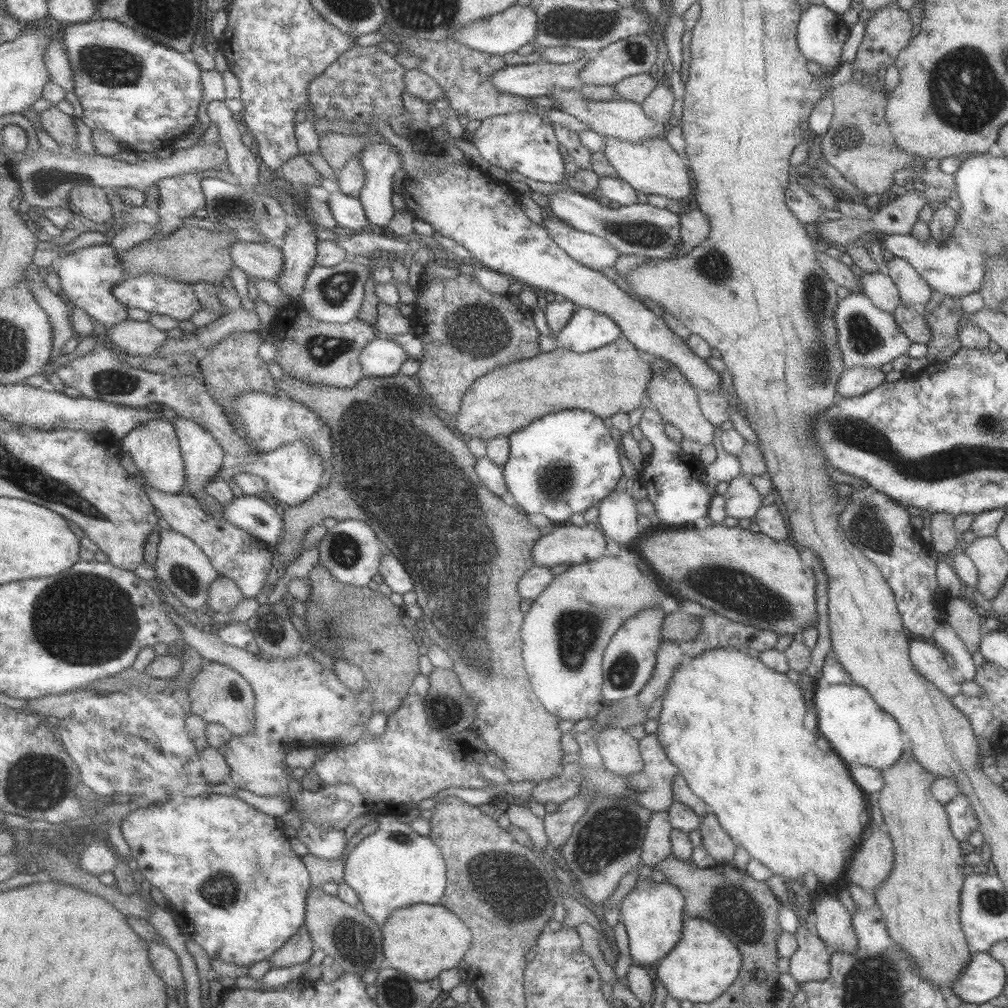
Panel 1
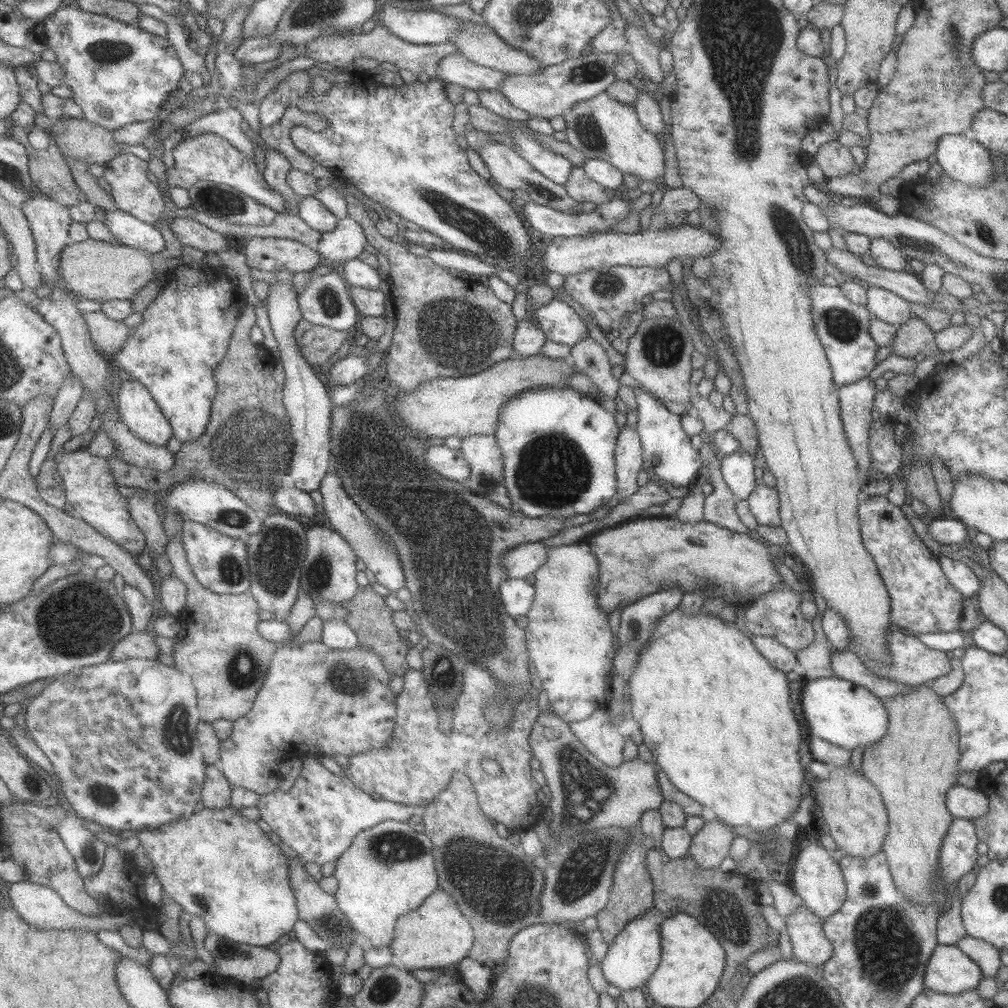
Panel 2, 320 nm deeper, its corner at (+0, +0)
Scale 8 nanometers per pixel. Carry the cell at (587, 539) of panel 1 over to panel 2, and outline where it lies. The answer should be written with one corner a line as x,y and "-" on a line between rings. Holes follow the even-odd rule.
542,542
520,544
503,554
504,571
509,579
526,579
546,564
549,550

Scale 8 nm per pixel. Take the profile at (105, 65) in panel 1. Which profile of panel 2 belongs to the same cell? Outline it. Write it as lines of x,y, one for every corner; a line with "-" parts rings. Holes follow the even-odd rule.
74,4
64,6
52,14
44,22
44,29
50,48
58,55
60,64
66,68
66,85
71,87
74,100
85,110
84,119
113,131
132,122
146,122
156,118
172,92
181,89
180,82
186,76
187,70
179,50
166,37
110,16
88,12
-
103,110
111,110
109,118

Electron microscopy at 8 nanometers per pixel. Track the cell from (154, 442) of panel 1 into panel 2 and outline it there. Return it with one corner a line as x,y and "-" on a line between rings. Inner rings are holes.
136,378
124,381
118,398
126,424
144,440
166,446
170,438
175,436
171,419
164,414
147,384

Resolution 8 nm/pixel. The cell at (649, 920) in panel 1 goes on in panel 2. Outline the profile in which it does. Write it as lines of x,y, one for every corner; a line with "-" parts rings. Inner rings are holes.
643,915
631,920
622,932
609,944
606,956
599,963
609,985
620,991
645,989
647,981
661,963
661,934
658,920
652,915

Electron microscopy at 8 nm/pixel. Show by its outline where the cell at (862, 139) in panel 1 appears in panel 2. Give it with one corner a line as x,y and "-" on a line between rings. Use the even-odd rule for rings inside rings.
837,139
820,147
815,155
814,163
820,166
827,178
845,177
858,169
850,148
840,144

